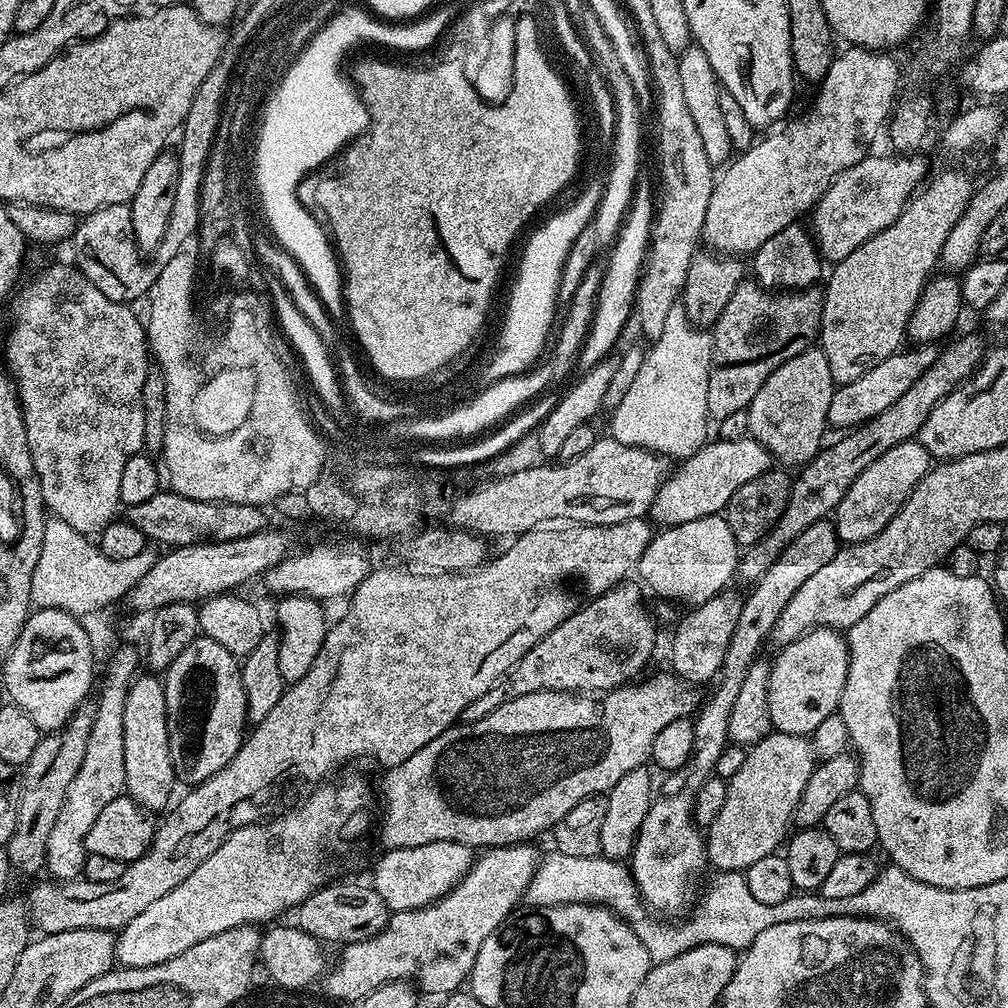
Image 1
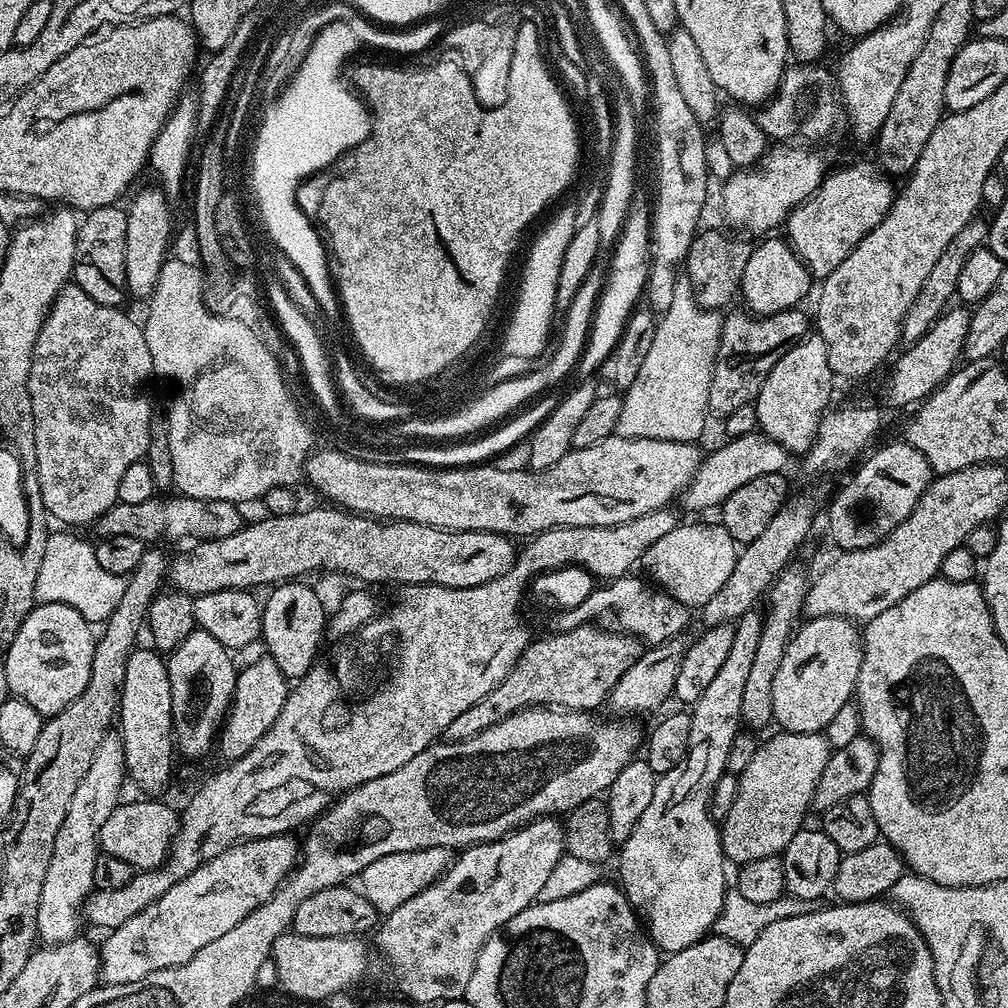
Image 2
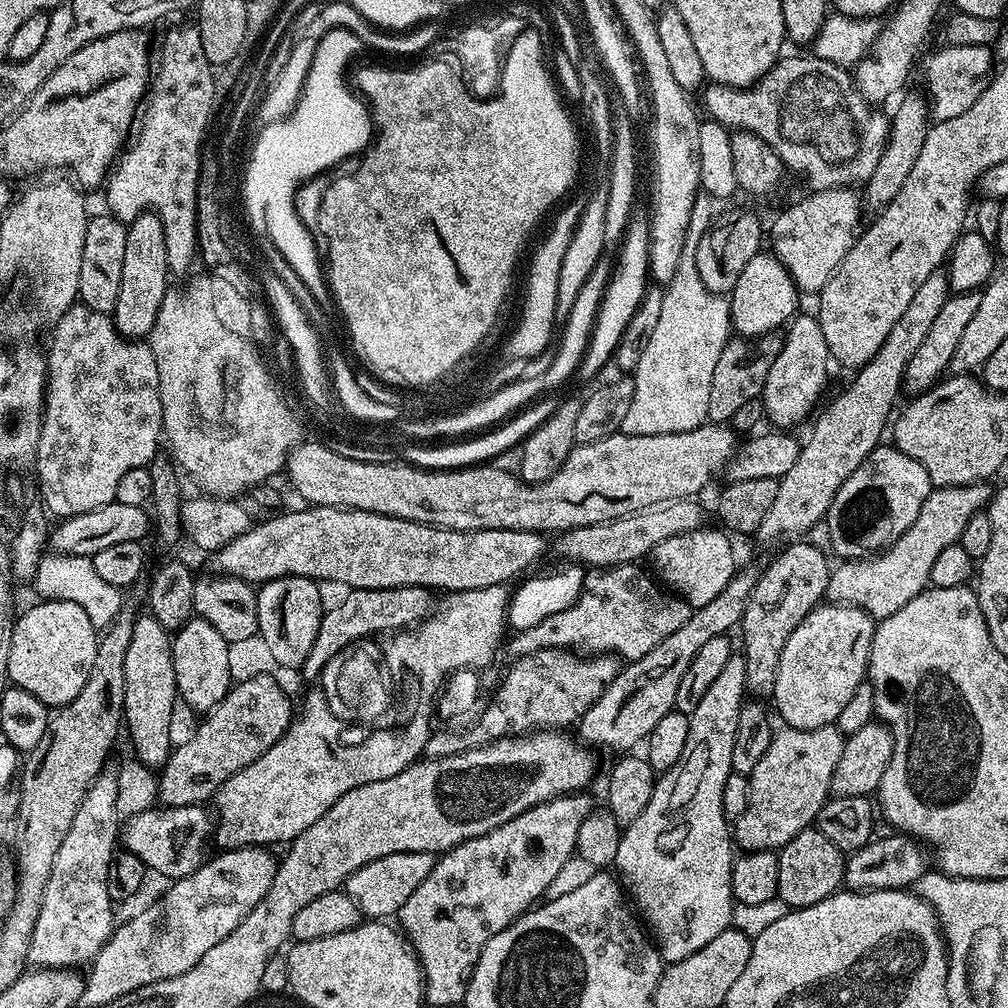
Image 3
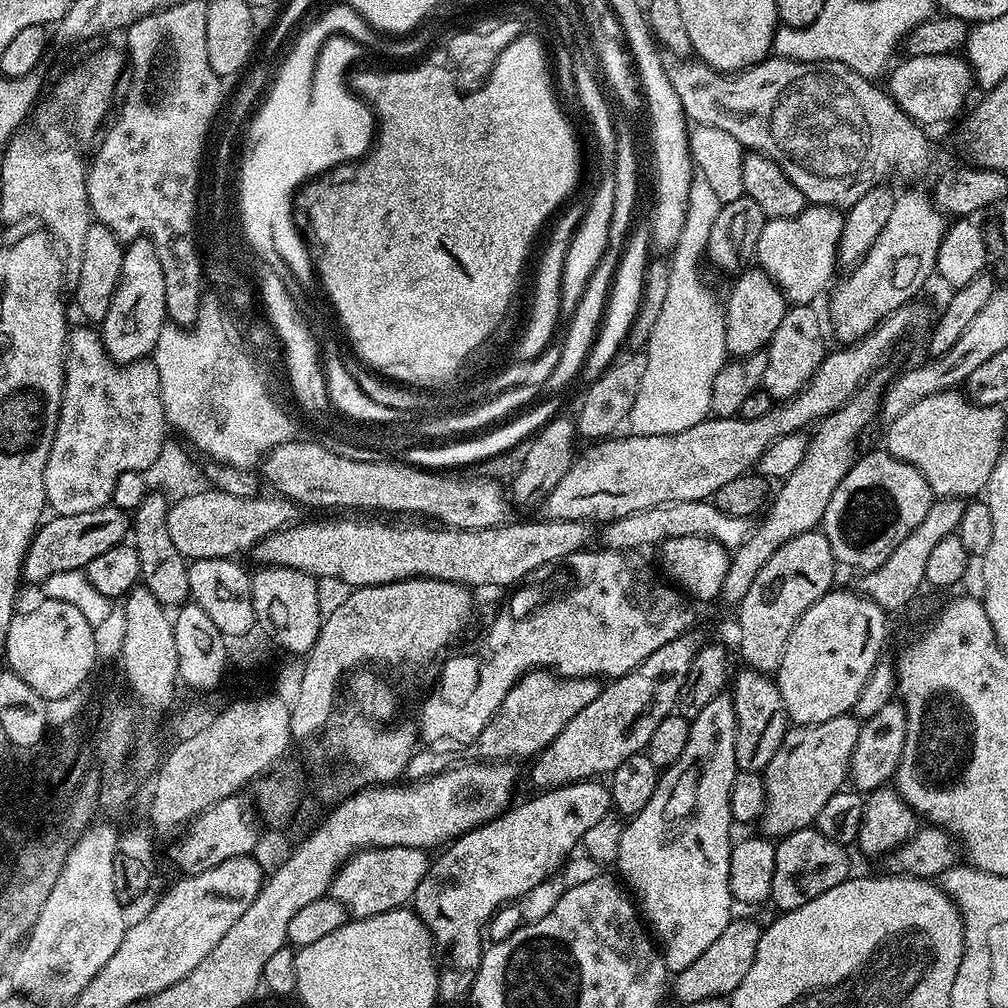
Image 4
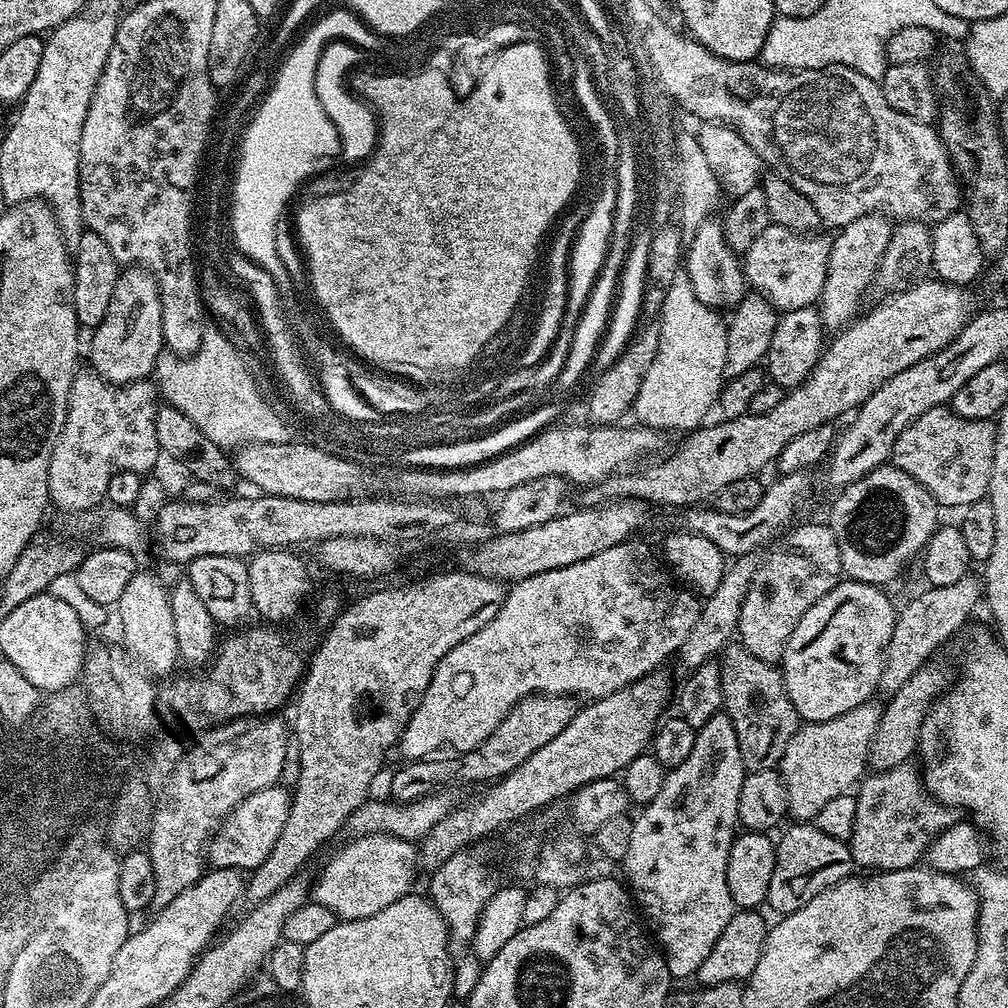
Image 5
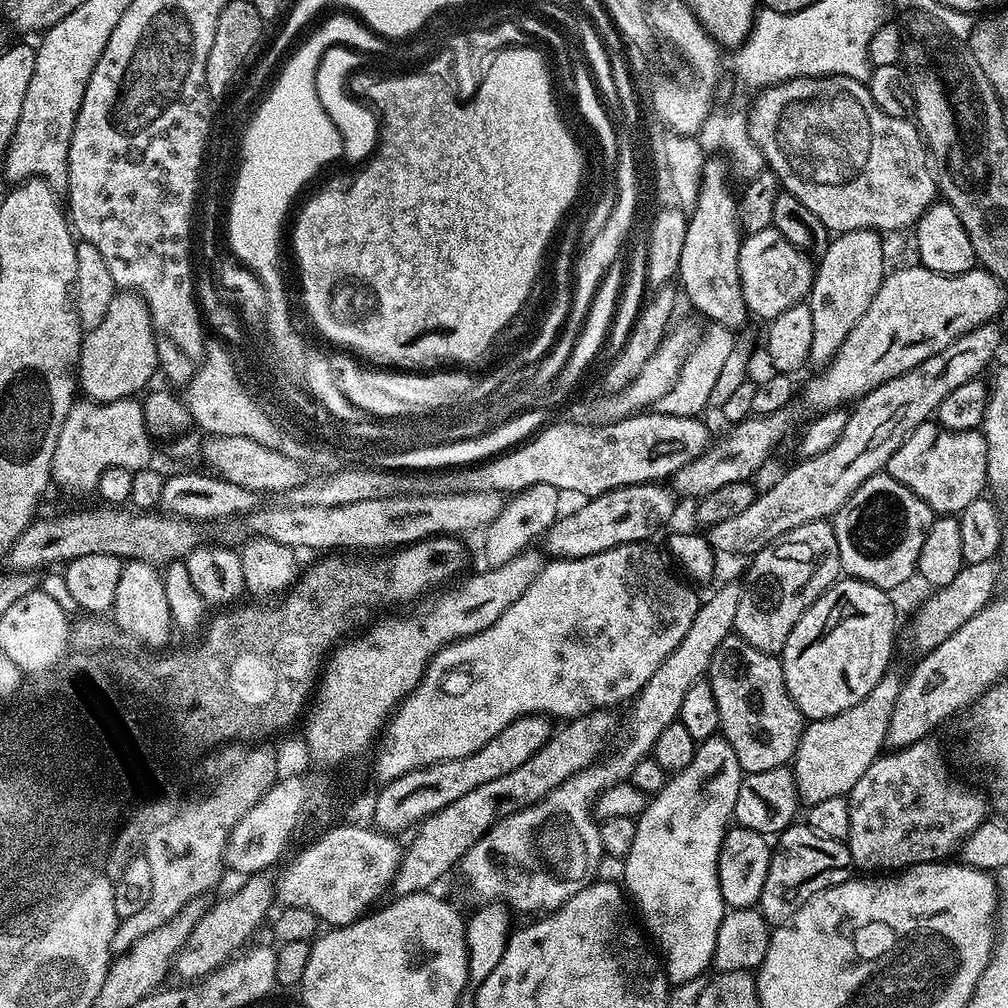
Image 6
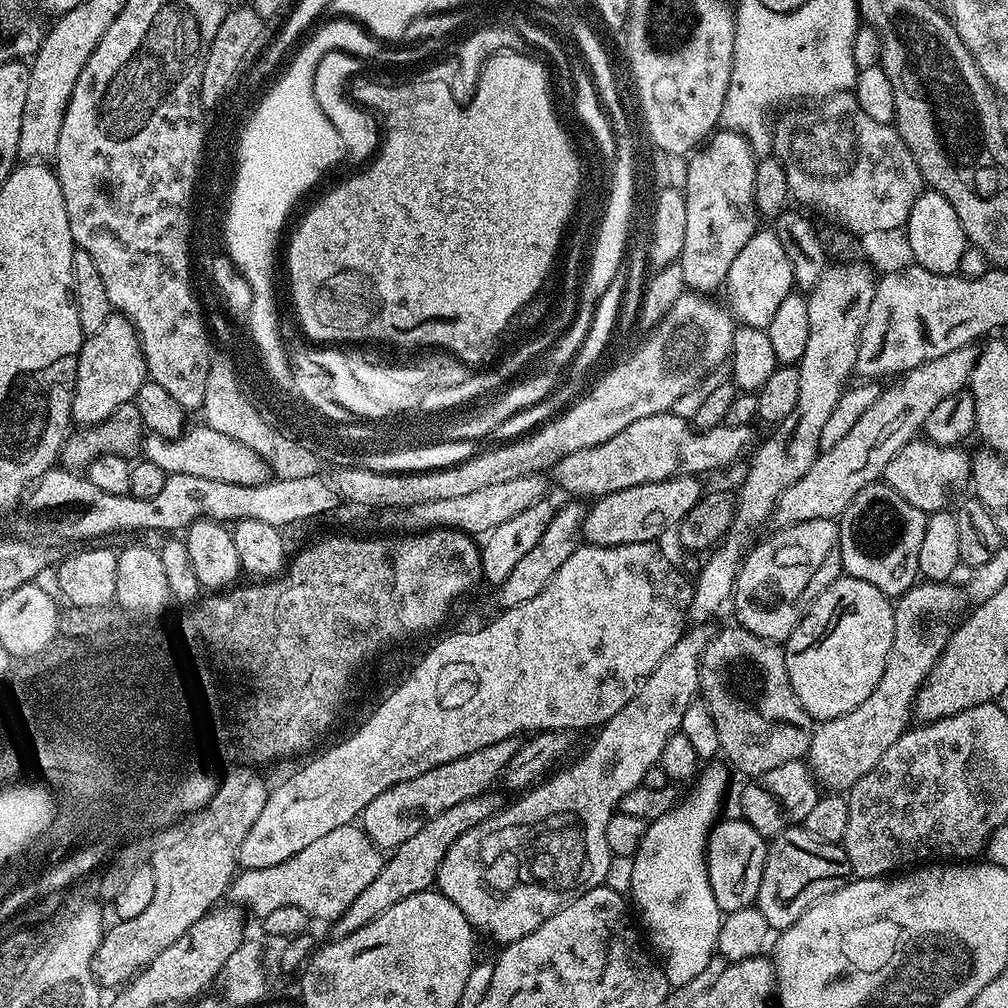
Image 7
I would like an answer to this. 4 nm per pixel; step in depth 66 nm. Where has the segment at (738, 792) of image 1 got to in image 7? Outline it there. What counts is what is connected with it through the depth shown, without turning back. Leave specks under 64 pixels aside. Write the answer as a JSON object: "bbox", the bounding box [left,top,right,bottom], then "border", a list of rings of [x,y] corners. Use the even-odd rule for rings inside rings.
{"bbox":[806,582,965,794],"border":[[[917,582],[895,601],[894,642],[890,642],[886,670],[882,670],[878,686],[874,686],[870,698],[866,698],[862,706],[854,706],[850,714],[815,725],[806,763],[817,785],[836,794],[852,789],[862,777],[870,774],[870,770],[874,770],[874,766],[878,766],[878,758],[898,742],[902,733],[908,731],[918,690],[938,662],[965,611],[965,589],[954,585],[952,582]]]}

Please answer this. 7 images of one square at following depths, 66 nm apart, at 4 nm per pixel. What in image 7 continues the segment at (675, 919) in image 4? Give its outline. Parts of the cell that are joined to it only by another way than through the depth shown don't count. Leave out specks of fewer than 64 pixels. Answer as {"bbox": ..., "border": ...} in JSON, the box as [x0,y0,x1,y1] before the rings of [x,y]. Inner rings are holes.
{"bbox":[630,763,728,988],"border":[[[705,763],[691,781],[692,789],[685,796],[683,793],[670,811],[645,827],[642,846],[638,846],[632,857],[634,876],[630,878],[630,900],[634,908],[636,903],[644,919],[647,943],[654,952],[656,947],[655,955],[672,988],[686,986],[718,952],[716,943],[722,913],[718,902],[714,902],[714,890],[710,890],[704,852],[728,792],[728,772],[727,763]]]}

